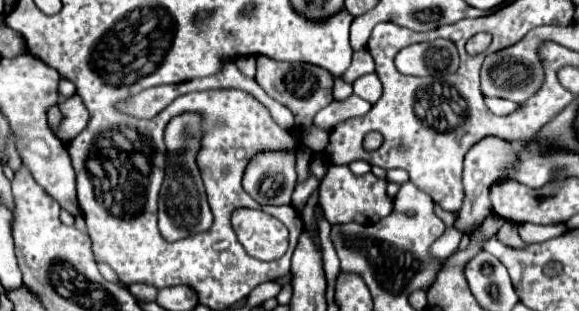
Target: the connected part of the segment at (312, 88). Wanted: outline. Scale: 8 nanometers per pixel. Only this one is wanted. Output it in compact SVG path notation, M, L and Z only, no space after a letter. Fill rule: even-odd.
M258 55L258 71L256 71L256 79L258 85L274 99L284 103L284 97L302 97L302 101L288 101L286 107L290 107L290 111L296 117L296 129L304 131L308 127L312 127L312 119L314 115L326 107L330 101L334 101L332 97L332 87L334 87L334 75L318 65L310 65L310 63L282 63L282 61L274 61L266 55Z

